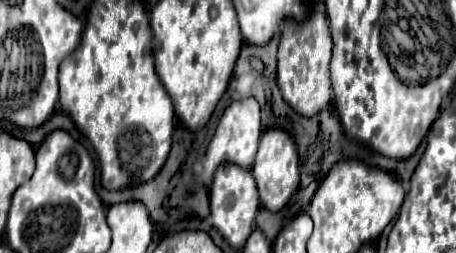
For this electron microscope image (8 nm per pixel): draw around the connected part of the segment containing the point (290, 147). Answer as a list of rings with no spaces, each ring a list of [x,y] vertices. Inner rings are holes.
[[[266,130],[262,134],[260,148],[256,154],[256,162],[252,166],[252,176],[254,176],[256,186],[258,186],[262,208],[266,208],[270,212],[278,212],[288,204],[290,196],[300,186],[300,164],[298,164],[298,152],[296,152],[294,140],[286,132]]]

